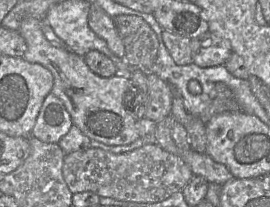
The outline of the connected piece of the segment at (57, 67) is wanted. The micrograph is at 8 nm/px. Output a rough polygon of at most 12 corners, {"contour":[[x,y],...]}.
{"contour":[[42,22],[18,32],[24,60],[53,75],[51,92],[88,138],[128,145],[139,138],[125,106],[127,74],[96,75],[57,48]]}

